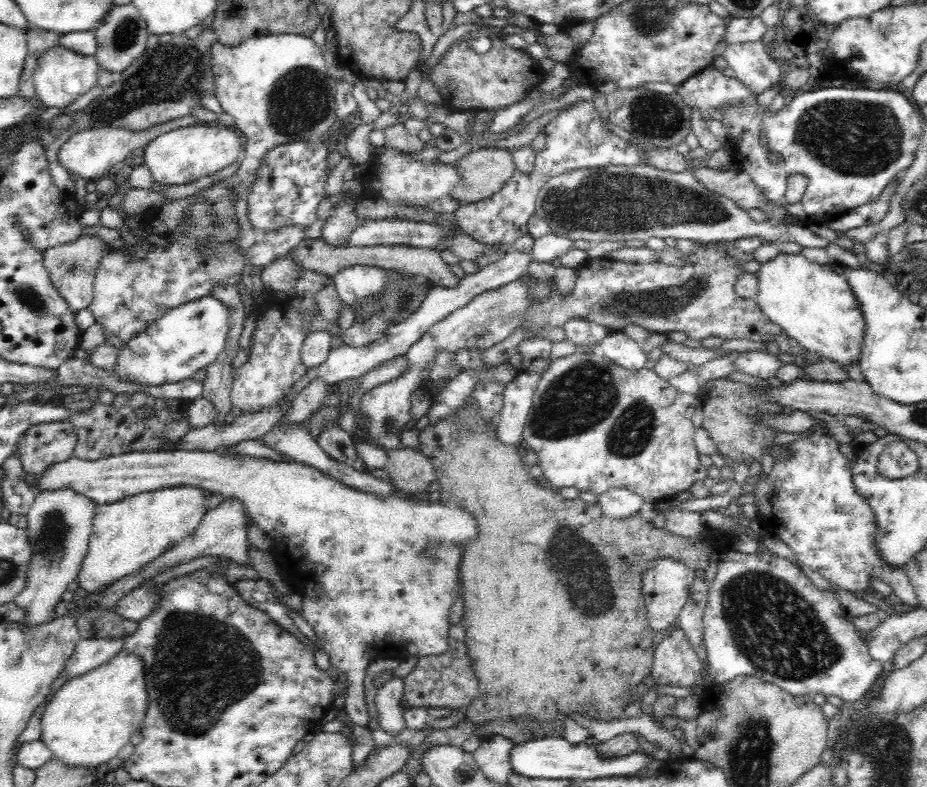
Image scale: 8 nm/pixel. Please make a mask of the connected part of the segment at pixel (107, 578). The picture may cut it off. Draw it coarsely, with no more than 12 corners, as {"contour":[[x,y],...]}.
{"contour":[[199,487],[98,504],[78,588],[98,595],[176,546]]}

